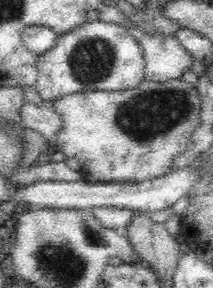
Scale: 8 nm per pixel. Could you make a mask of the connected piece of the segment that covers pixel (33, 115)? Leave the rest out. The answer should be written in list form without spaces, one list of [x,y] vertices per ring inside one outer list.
[[[25,101],[25,104],[19,108],[20,126],[30,128],[46,136],[52,142],[55,132],[61,128],[59,123],[59,115],[51,109],[48,102],[43,104],[31,104]]]

